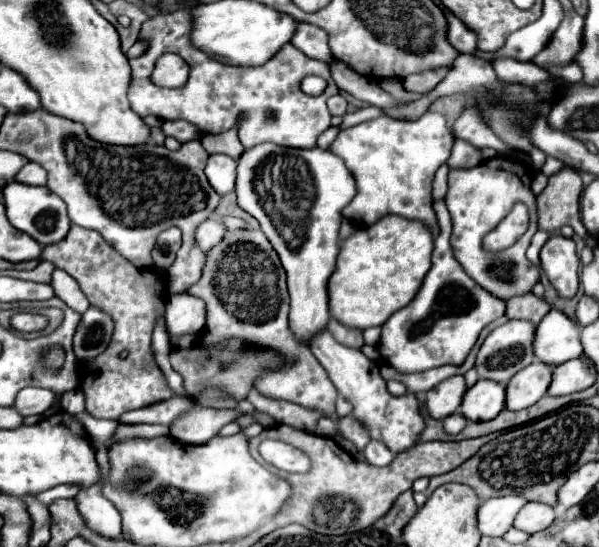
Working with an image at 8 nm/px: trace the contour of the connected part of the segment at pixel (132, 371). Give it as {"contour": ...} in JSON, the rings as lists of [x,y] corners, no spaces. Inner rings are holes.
{"contour":[[[71,226],[63,242],[45,246],[41,260],[53,262],[57,268],[73,276],[89,298],[91,306],[107,312],[115,324],[107,350],[91,362],[81,362],[79,378],[81,390],[87,396],[87,412],[93,418],[119,420],[119,416],[127,410],[143,408],[175,396],[151,354],[151,332],[155,318],[165,312],[165,276],[153,274],[151,270],[141,272],[115,248],[103,242],[101,234],[79,226]],[[123,350],[129,352],[125,360],[119,358]]]}

